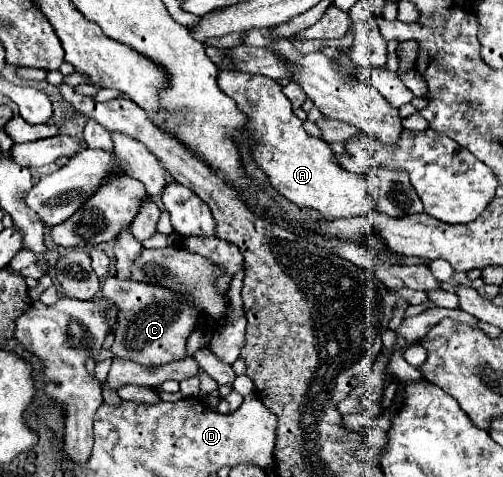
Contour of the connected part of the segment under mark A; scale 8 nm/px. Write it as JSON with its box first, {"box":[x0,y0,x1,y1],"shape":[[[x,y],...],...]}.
{"box":[218,71,376,221],"shape":[[[220,71],[218,73],[218,85],[220,89],[236,101],[240,111],[248,115],[248,131],[254,133],[254,139],[260,141],[260,145],[254,147],[254,159],[262,167],[262,171],[270,177],[272,187],[284,195],[288,201],[296,203],[298,207],[308,207],[320,213],[322,221],[334,221],[344,217],[358,217],[358,215],[370,215],[376,213],[374,201],[368,195],[368,181],[364,175],[350,173],[344,167],[340,167],[334,159],[334,151],[330,145],[320,139],[312,137],[304,131],[304,123],[294,115],[292,105],[288,103],[286,95],[282,93],[282,85],[274,79],[262,77],[262,75],[248,75],[248,73],[232,73],[232,71]]]}

